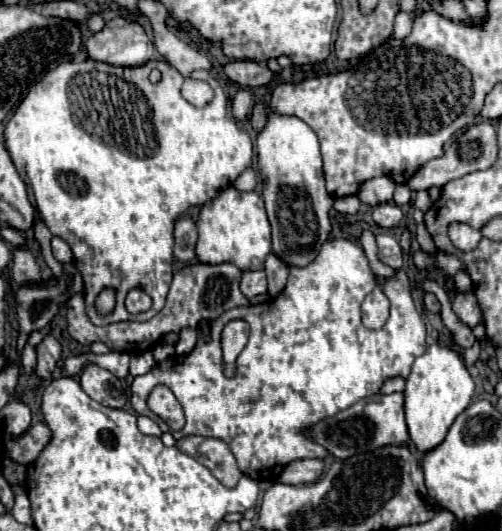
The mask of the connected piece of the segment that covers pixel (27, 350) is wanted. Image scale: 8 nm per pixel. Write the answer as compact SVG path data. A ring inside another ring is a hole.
M26 345L22 351L22 367L26 375L30 375L36 367L36 349L32 345Z

